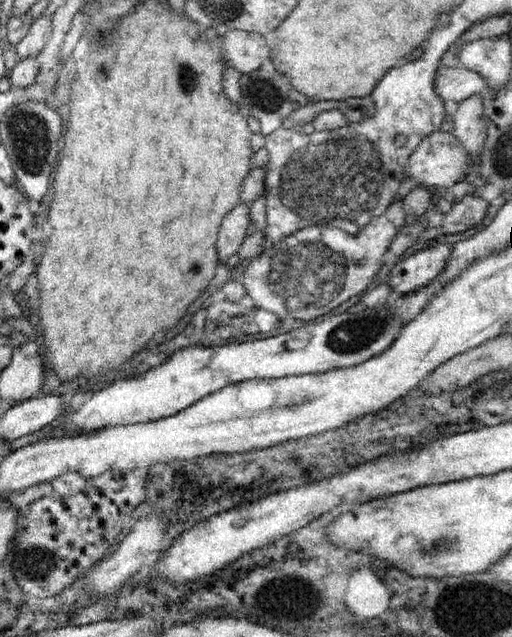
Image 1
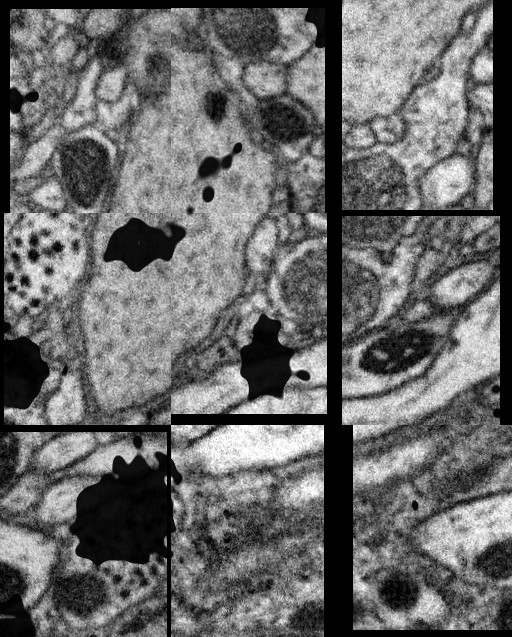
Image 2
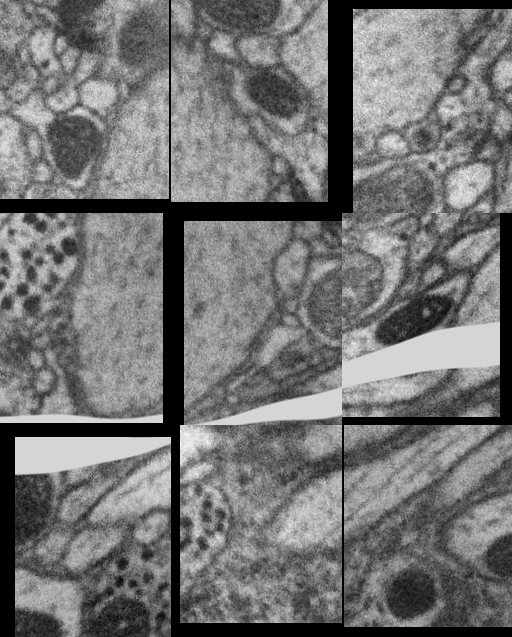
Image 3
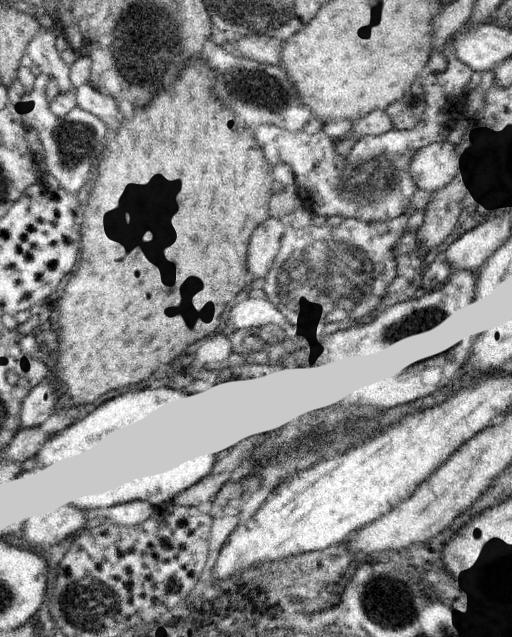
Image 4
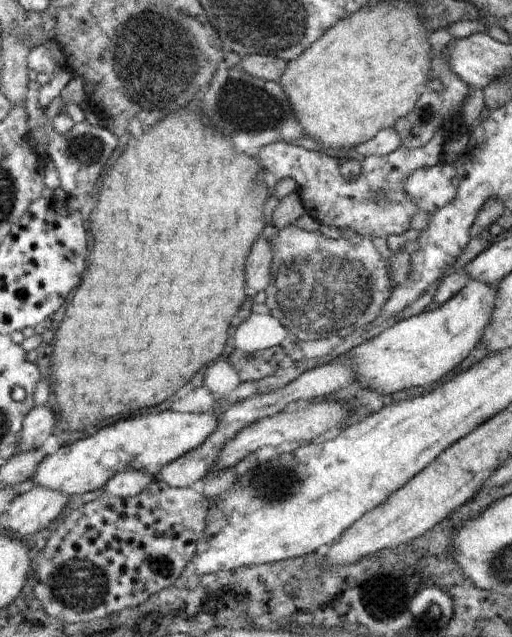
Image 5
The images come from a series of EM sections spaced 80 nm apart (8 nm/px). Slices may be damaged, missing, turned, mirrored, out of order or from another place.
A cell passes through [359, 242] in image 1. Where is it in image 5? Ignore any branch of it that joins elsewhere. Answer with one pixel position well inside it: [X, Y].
[325, 291]

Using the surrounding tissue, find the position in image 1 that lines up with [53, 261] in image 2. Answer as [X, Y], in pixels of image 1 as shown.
[4, 236]

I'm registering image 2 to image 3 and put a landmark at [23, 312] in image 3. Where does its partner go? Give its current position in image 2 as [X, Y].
[28, 319]

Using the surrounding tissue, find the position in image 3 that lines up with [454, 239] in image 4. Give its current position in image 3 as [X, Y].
[457, 237]

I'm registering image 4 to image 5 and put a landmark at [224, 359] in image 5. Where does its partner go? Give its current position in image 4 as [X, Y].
[214, 338]

